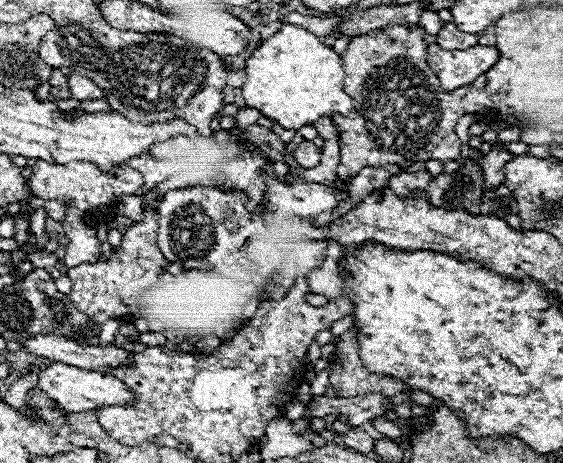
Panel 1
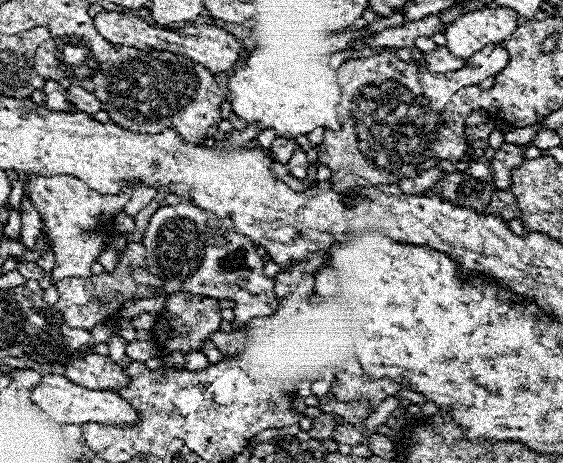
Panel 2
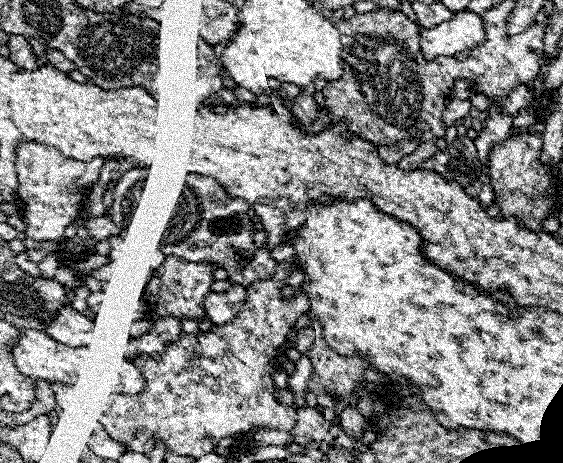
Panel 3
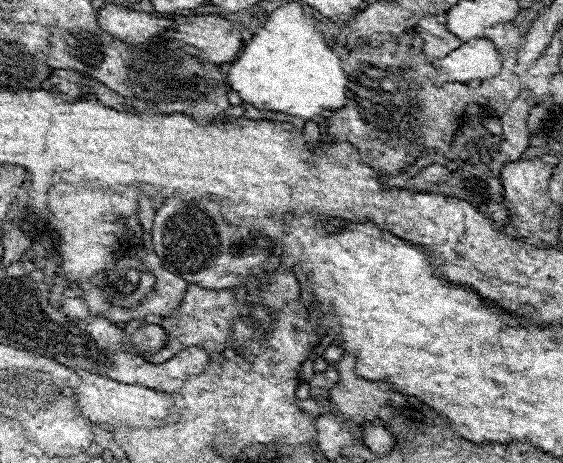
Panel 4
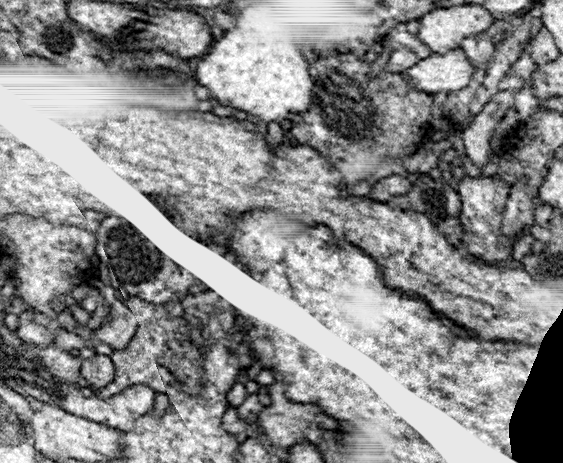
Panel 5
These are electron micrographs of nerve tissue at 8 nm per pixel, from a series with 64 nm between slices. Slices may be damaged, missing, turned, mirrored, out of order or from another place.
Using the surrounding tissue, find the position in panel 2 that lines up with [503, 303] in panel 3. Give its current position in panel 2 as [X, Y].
[529, 321]

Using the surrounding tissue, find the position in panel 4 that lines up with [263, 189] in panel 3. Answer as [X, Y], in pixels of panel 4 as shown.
[269, 206]

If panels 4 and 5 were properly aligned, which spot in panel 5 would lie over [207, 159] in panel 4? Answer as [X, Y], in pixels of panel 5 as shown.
[169, 152]

